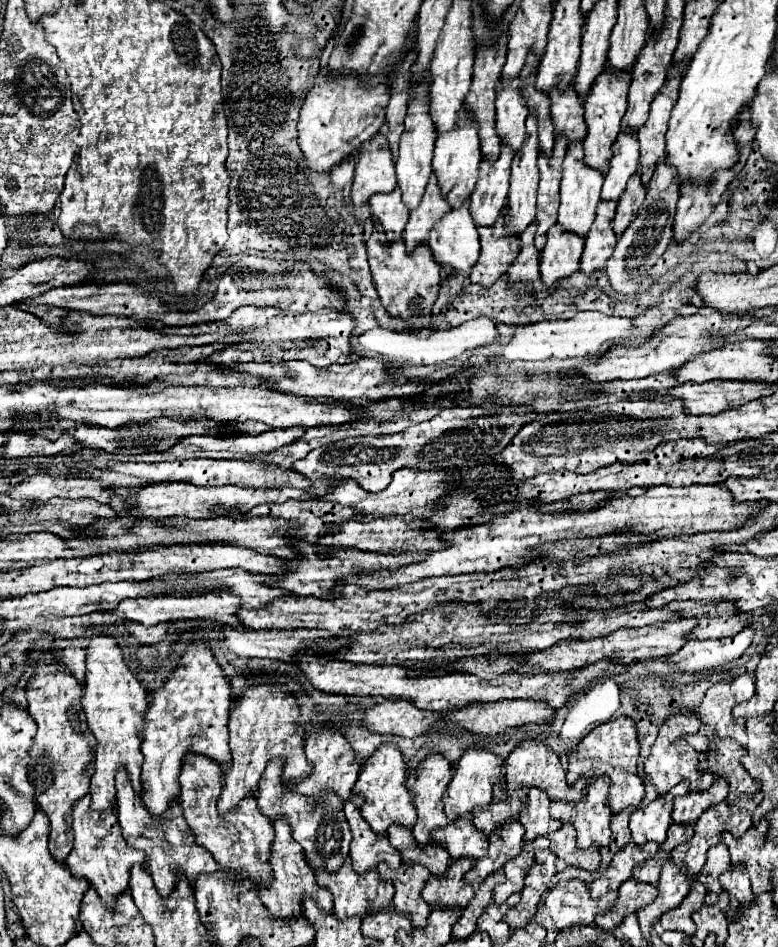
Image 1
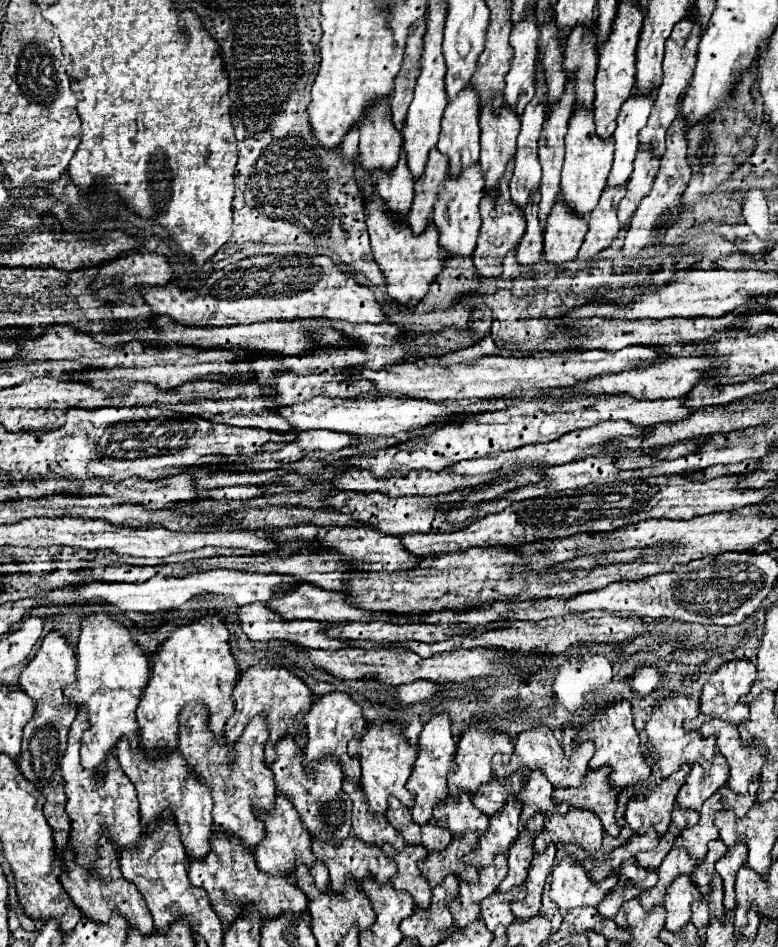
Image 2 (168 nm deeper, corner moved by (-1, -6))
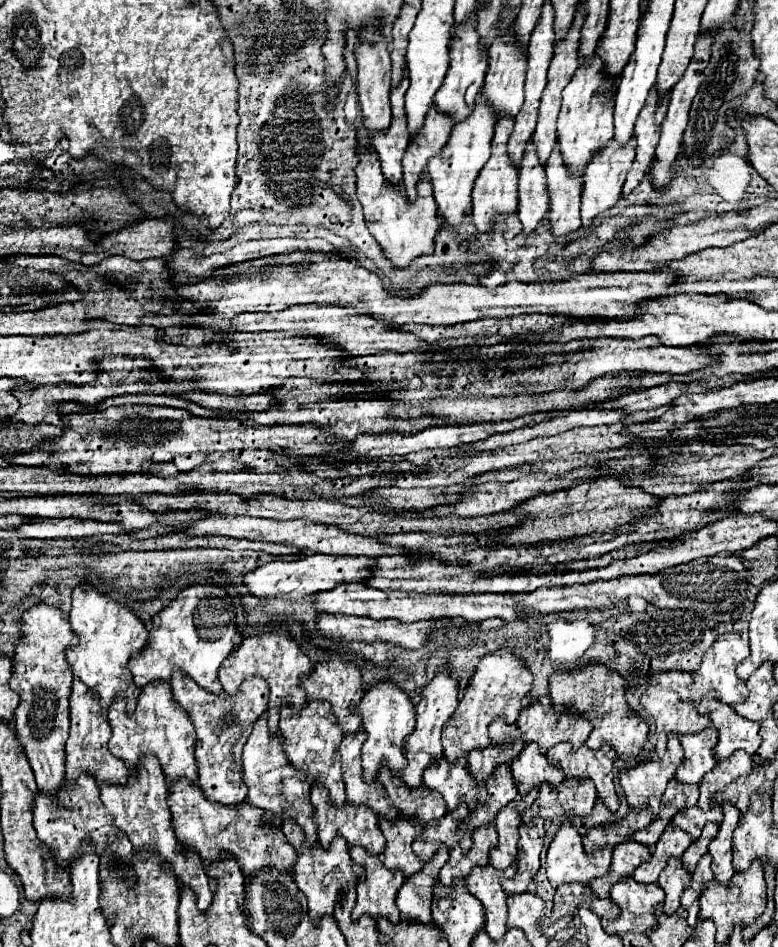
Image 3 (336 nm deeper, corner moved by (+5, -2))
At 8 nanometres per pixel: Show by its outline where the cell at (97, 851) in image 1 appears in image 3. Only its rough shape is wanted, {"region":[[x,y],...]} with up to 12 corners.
{"region":[[73,679],[65,777],[127,781],[97,695]]}

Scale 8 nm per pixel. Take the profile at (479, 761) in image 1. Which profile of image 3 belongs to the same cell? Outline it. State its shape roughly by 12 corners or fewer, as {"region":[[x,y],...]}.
{"region":[[513,649],[477,663],[443,727],[449,761],[489,745],[487,725],[517,721],[533,673]]}

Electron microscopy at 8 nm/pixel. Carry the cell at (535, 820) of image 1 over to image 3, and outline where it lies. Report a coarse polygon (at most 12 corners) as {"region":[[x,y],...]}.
{"region":[[527,743],[511,765],[523,797],[543,781],[557,787],[565,777],[557,763]]}

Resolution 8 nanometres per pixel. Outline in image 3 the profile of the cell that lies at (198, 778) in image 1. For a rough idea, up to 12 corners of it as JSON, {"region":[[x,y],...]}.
{"region":[[173,671],[175,701],[197,731],[205,797],[247,797],[241,751],[267,709],[261,677],[213,695]]}

